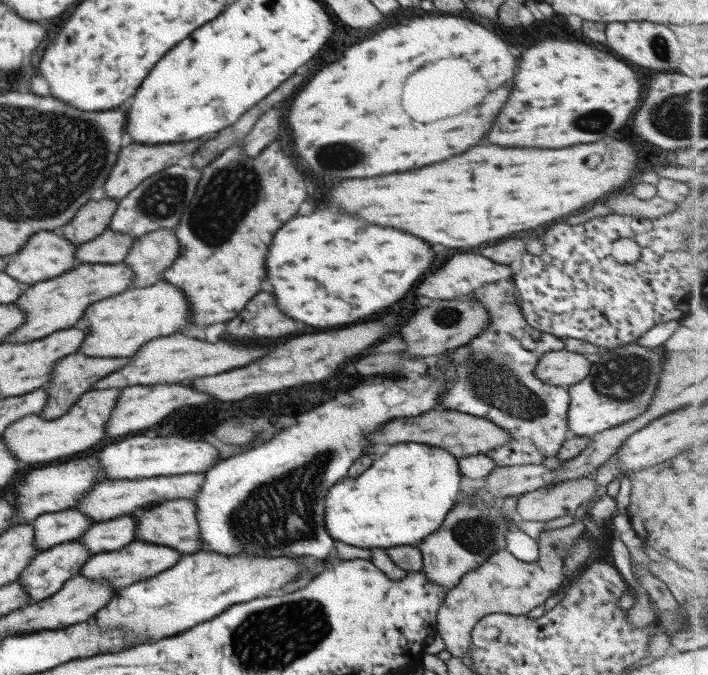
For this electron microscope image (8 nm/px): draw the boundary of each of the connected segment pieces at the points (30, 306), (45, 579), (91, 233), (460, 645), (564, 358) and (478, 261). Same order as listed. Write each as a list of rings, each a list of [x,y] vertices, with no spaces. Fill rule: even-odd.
[[[118,262],[118,264],[81,263],[74,266],[74,270],[61,274],[58,278],[34,284],[32,288],[24,290],[24,294],[20,294],[20,298],[16,300],[16,306],[26,314],[24,324],[18,326],[4,342],[10,342],[10,344],[32,342],[56,330],[66,330],[74,326],[90,304],[125,292],[132,277],[134,277],[134,270],[130,270],[126,262]]]
[[[77,541],[63,543],[53,548],[40,551],[35,558],[26,566],[26,569],[19,575],[18,582],[24,593],[30,596],[34,603],[52,596],[70,579],[79,575],[81,567],[86,560],[91,558],[92,554],[83,548],[82,544]]]
[[[102,198],[98,201],[91,199],[86,202],[78,210],[78,214],[74,215],[72,222],[64,226],[62,236],[76,245],[100,236],[109,227],[118,202],[114,198]]]
[[[578,512],[575,516],[574,523],[566,527],[566,529],[550,529],[542,531],[538,538],[539,558],[535,562],[523,562],[517,560],[507,549],[498,550],[494,555],[490,556],[485,562],[472,570],[460,580],[460,583],[454,588],[451,588],[445,595],[444,603],[437,613],[437,634],[440,635],[445,642],[445,649],[450,652],[451,656],[468,657],[470,654],[471,632],[474,630],[476,623],[485,618],[488,614],[504,613],[515,616],[529,616],[530,612],[544,602],[554,592],[556,592],[565,575],[563,574],[565,551],[569,550],[573,540],[580,538],[585,532],[584,513]]]
[[[566,349],[543,354],[538,360],[534,375],[544,383],[569,387],[590,374],[592,363],[583,354]]]
[[[456,254],[456,256],[448,258],[440,268],[436,268],[430,276],[426,276],[418,284],[416,296],[426,296],[426,298],[432,298],[433,301],[450,300],[454,296],[474,293],[476,288],[480,288],[486,283],[504,279],[509,280],[509,278],[513,277],[516,268],[516,265],[513,264],[506,265],[488,262],[488,258],[476,256],[476,254]]]

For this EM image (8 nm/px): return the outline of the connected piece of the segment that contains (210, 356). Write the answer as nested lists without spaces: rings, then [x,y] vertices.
[[[172,334],[166,338],[156,338],[144,346],[132,356],[132,360],[122,366],[118,372],[108,374],[100,382],[92,384],[92,390],[106,390],[106,388],[126,388],[126,386],[150,386],[152,384],[164,384],[164,382],[180,382],[186,378],[196,376],[212,376],[220,374],[238,366],[246,366],[248,362],[264,356],[268,348],[260,346],[238,346],[230,342],[204,342],[196,338],[188,338],[184,334]]]

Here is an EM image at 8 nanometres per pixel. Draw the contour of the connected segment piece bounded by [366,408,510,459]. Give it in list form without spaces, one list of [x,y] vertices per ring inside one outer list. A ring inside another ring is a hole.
[[[434,408],[430,412],[424,412],[415,417],[392,418],[380,430],[376,430],[374,434],[368,434],[366,438],[370,444],[420,442],[420,444],[428,444],[446,450],[459,459],[470,455],[486,455],[486,451],[496,449],[504,445],[506,441],[510,441],[510,434],[486,418],[472,416],[472,414],[457,410],[440,411]]]

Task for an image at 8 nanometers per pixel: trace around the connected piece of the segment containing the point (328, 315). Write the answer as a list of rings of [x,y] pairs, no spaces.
[[[316,210],[310,216],[298,216],[286,222],[274,236],[274,246],[270,244],[266,256],[268,284],[274,288],[278,308],[308,326],[332,328],[344,326],[362,316],[378,312],[378,308],[388,308],[400,300],[414,284],[424,276],[424,270],[432,266],[432,250],[428,244],[402,234],[398,230],[386,230],[380,226],[368,226],[358,218],[348,218],[346,214],[336,214],[336,210]]]

